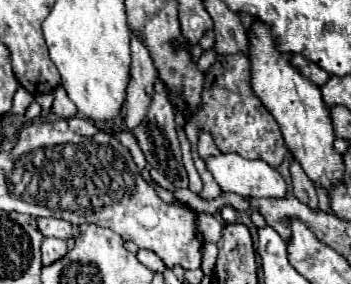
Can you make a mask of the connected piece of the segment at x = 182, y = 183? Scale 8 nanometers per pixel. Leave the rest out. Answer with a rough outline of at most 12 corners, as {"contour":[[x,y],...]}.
{"contour":[[154,82],[134,138],[176,188],[188,186],[168,88]]}

